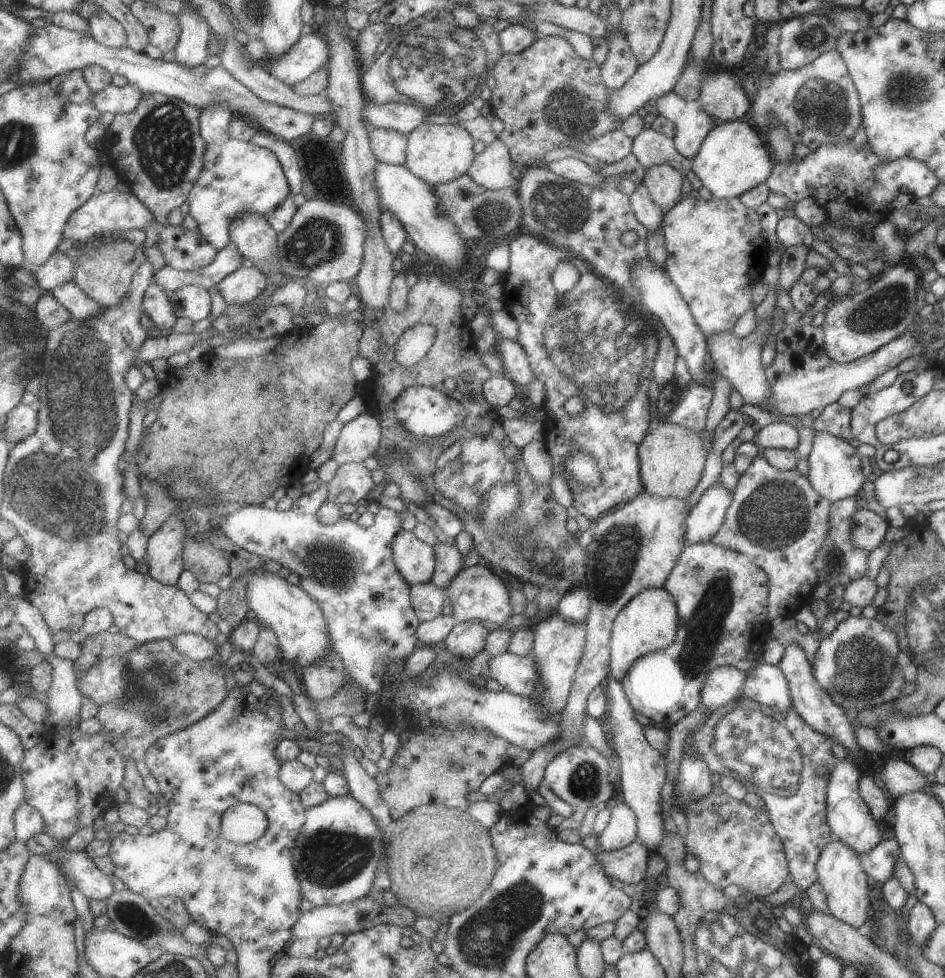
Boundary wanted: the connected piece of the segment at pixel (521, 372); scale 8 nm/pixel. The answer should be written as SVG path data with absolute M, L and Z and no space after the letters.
M501 339L496 346L496 353L502 359L508 378L528 386L537 378L526 348L519 340Z

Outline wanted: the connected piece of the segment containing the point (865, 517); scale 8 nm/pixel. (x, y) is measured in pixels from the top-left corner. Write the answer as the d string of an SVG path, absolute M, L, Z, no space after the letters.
M870 509L858 510L852 516L852 524L850 524L854 546L868 551L878 548L885 541L884 536L889 527L888 519L882 518L876 512Z

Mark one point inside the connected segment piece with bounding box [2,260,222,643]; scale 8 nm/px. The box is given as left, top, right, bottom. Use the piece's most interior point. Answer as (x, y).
(81, 369)

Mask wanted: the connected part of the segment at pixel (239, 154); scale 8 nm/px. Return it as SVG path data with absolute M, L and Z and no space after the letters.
M232 137L228 142L208 145L206 168L189 200L190 215L198 222L204 236L224 250L233 242L232 224L238 216L248 212L267 216L292 194L286 169L274 150Z

